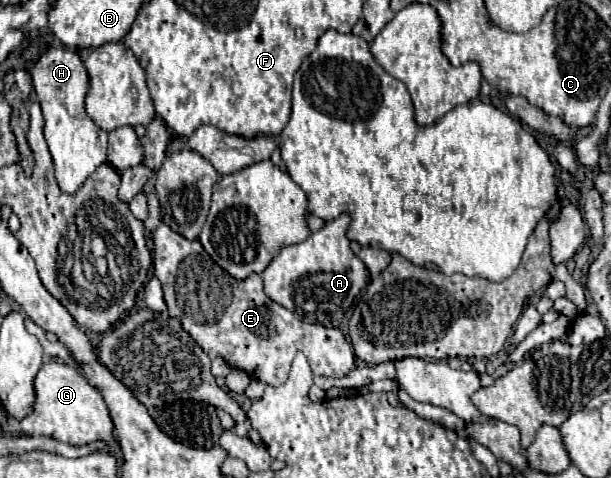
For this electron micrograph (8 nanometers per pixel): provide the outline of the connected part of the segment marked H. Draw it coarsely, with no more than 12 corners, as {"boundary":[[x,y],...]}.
{"boundary":[[48,45],[32,67],[58,185],[76,193],[106,161],[86,115],[86,67]]}

